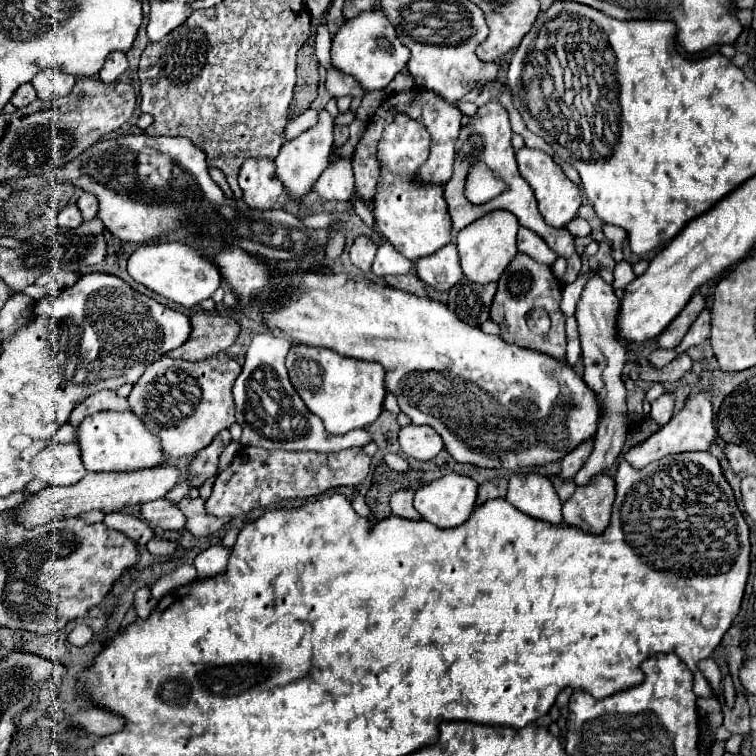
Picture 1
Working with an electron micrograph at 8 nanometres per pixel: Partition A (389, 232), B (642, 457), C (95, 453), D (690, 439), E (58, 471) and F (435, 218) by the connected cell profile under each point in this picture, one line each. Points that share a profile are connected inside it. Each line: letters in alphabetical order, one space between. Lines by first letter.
A F
B D
C
E

